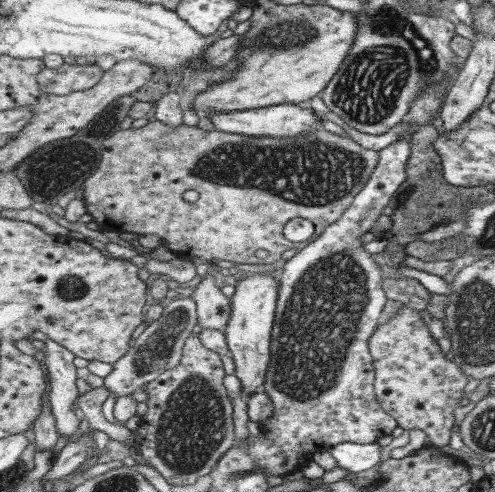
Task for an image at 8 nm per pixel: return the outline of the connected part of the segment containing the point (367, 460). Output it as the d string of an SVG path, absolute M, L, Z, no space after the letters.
M342 442L328 451L335 458L338 466L348 470L350 474L364 472L376 466L382 458L382 446L378 442L370 442L370 444Z

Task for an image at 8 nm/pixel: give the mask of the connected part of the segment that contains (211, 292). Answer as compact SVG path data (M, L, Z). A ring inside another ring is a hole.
M206 273L195 289L191 298L197 306L197 322L204 329L218 329L224 333L232 308L229 298L222 293L221 288L216 284L214 275Z

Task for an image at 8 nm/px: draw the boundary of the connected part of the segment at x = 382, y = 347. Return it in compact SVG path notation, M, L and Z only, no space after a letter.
M404 306L394 317L382 319L370 337L369 352L375 372L376 398L380 406L395 418L397 426L404 430L423 430L427 440L437 448L449 444L452 434L450 430L456 426L454 410L465 403L467 391L473 381L470 380L470 375L458 367L456 361L447 360L442 354L438 339L432 337L428 324L422 320L421 312Z

